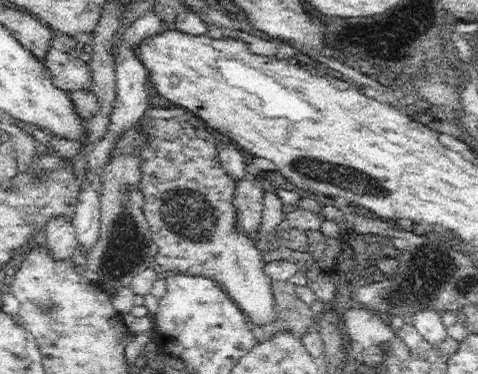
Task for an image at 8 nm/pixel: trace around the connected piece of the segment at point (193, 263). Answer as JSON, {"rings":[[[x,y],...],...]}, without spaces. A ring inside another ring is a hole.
{"rings":[[[150,106],[142,116],[142,119],[138,121],[145,129],[146,136],[148,136],[148,143],[144,147],[138,149],[138,156],[142,158],[142,179],[140,181],[140,189],[144,196],[144,217],[148,220],[150,230],[152,231],[154,244],[158,247],[158,252],[155,258],[155,264],[164,268],[166,272],[176,271],[181,274],[200,275],[211,280],[216,280],[219,285],[222,285],[223,289],[227,292],[229,297],[237,304],[237,307],[244,312],[244,315],[253,324],[262,326],[264,324],[271,324],[275,318],[275,298],[271,291],[270,276],[264,272],[264,261],[262,261],[263,253],[258,250],[255,243],[255,237],[253,235],[245,235],[239,233],[236,223],[236,206],[233,204],[234,193],[236,193],[236,179],[226,173],[226,170],[222,168],[222,162],[220,159],[219,149],[217,146],[216,137],[213,137],[208,130],[206,131],[206,124],[203,123],[196,115],[182,107],[167,107],[167,108],[154,108]]]}

